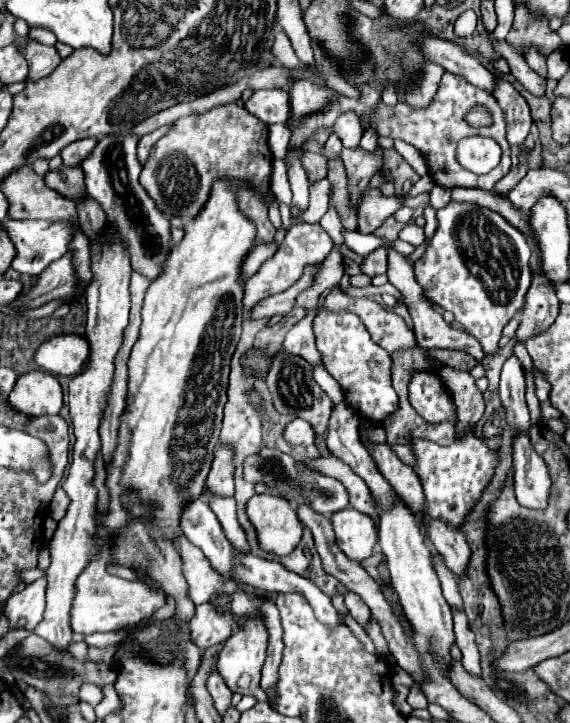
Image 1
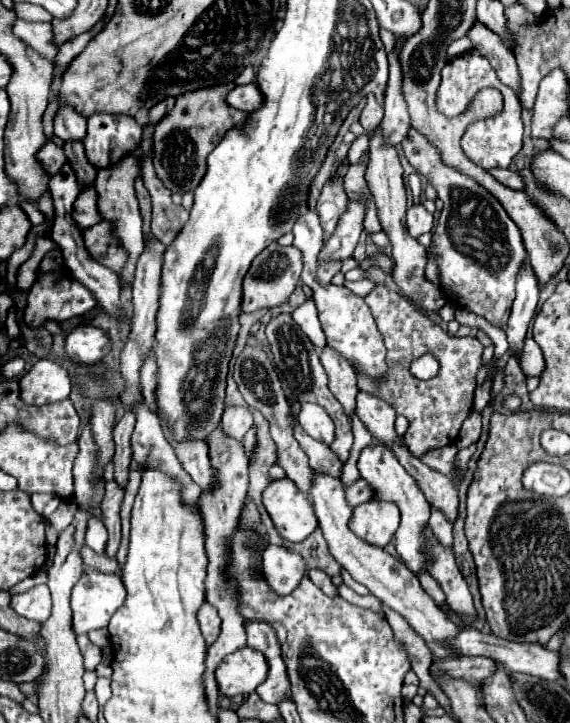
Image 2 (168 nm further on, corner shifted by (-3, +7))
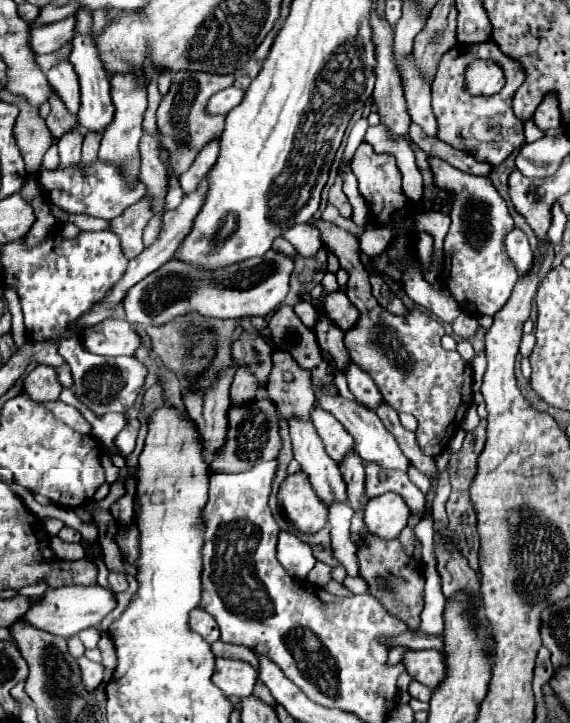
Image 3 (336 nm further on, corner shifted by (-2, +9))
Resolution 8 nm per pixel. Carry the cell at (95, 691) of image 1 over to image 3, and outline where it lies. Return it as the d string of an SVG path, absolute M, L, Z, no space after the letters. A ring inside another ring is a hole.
M86 629L86 631L79 633L78 637L80 637L80 641L84 643L86 649L94 649L98 645L98 639L100 639L98 629Z

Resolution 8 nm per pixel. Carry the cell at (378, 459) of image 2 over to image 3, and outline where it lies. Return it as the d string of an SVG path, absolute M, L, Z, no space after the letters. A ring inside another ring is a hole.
M328 395L320 397L320 407L330 411L344 425L344 429L354 437L354 449L356 449L356 453L360 455L360 459L364 463L372 461L372 463L376 463L376 465L380 465L384 469L408 471L408 467L410 467L408 459L402 455L396 439L386 431L386 427L382 427L382 421L378 419L378 415L374 411L370 411L368 407L364 407L364 405L356 403L356 401L346 401L342 397L330 399Z

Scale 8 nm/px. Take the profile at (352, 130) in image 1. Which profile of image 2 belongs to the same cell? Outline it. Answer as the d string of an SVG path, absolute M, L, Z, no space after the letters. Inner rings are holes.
M367 135L357 137L357 139L353 141L353 145L351 145L351 149L349 149L347 159L349 159L351 163L359 163L359 161L367 155L367 151L369 151L369 137L367 137Z

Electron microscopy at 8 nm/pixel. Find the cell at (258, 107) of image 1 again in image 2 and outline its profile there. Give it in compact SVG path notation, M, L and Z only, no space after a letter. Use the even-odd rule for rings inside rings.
M257 83L241 85L241 87L235 87L235 89L227 95L227 105L231 105L233 109L251 113L253 109L259 109L259 107L263 105L263 95L261 95Z

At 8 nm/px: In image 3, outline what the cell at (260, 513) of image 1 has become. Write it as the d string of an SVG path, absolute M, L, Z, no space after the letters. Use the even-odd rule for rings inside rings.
M304 471L288 475L278 491L278 503L298 533L316 533L328 521L328 509L314 495Z

